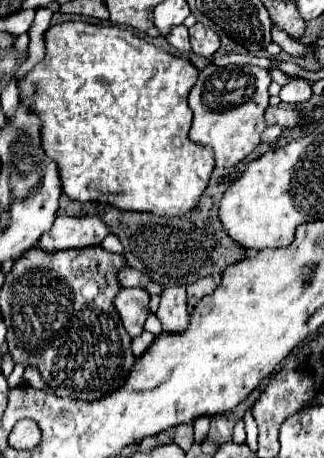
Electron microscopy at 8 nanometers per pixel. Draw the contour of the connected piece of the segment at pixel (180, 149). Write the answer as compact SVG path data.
M66 21L60 25L52 25L44 33L44 43L46 43L44 59L38 65L34 65L22 79L18 79L18 91L20 91L20 105L30 109L32 113L36 113L38 119L42 121L42 127L40 127L42 149L58 165L58 173L62 179L62 191L70 199L76 199L76 201L98 201L98 203L110 203L120 209L150 211L150 213L162 213L162 215L178 215L178 213L184 213L186 209L192 209L198 203L198 197L202 195L202 191L206 189L210 173L214 169L214 155L210 153L210 149L196 147L188 139L192 111L186 103L186 97L198 77L196 67L188 59L176 57L176 55L168 53L166 49L144 41L136 33L132 33L128 29L114 27L114 25L102 27L102 25L92 25L92 23L84 23L84 21Z

